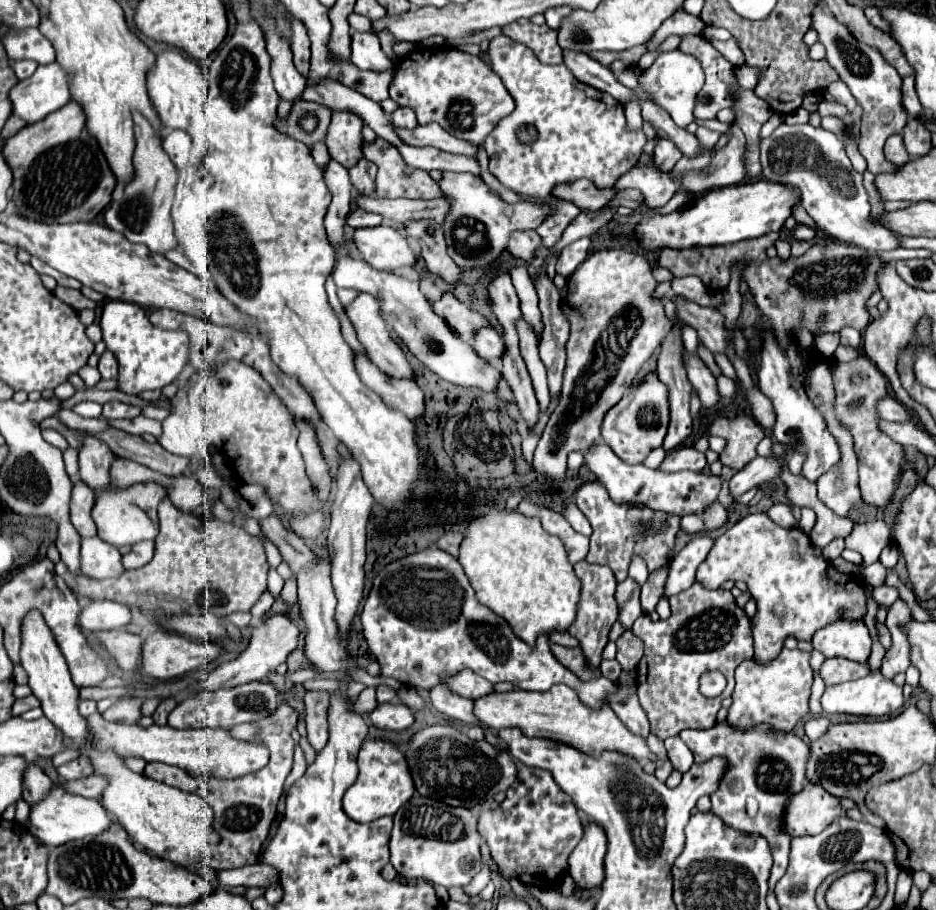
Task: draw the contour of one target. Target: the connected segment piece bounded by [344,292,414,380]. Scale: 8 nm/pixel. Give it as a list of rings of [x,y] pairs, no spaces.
[[[360,292],[354,302],[350,302],[344,310],[356,330],[358,340],[362,342],[374,364],[378,364],[378,368],[382,368],[390,376],[404,376],[414,380],[404,352],[392,340],[386,322],[378,316],[376,298],[372,294]]]

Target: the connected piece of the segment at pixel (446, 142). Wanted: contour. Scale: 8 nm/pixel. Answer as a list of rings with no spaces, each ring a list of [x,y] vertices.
[[[430,122],[426,126],[418,124],[412,130],[408,130],[408,128],[396,128],[394,126],[394,132],[408,146],[418,146],[418,148],[432,146],[432,148],[438,148],[438,150],[444,150],[444,152],[450,152],[450,154],[466,154],[466,156],[474,156],[476,150],[478,150],[472,144],[466,144],[466,140],[458,140],[458,138],[450,136],[436,122]]]

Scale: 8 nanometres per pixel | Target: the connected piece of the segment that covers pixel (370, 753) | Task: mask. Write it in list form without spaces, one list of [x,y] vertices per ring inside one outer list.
[[[366,740],[358,754],[358,766],[360,776],[342,798],[342,808],[346,816],[352,818],[354,822],[362,824],[382,816],[394,816],[394,812],[414,794],[414,782],[406,768],[404,754],[394,744],[384,740]]]

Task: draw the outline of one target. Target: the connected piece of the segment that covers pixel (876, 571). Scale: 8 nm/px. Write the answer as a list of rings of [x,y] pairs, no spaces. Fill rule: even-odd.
[[[878,561],[864,567],[863,574],[867,584],[873,587],[882,586],[886,577],[886,568]]]

